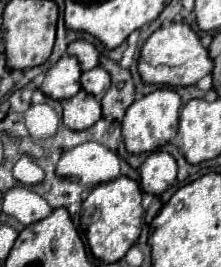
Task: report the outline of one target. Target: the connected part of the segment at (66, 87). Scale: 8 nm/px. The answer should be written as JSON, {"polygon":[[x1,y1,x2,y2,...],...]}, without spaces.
{"polygon":[[63,56,45,74,41,90,53,100,67,100,81,90,81,68,75,56]]}

